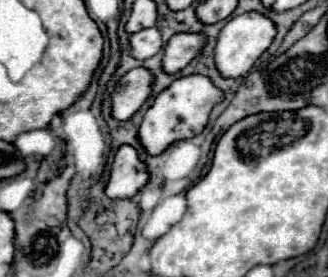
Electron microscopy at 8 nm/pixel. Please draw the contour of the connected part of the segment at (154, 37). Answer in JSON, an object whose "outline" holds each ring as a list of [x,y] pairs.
{"outline":[[[151,26],[151,28],[143,28],[135,34],[131,34],[131,54],[135,58],[151,58],[155,56],[159,50],[163,48],[163,40],[161,40],[161,32]]]}

